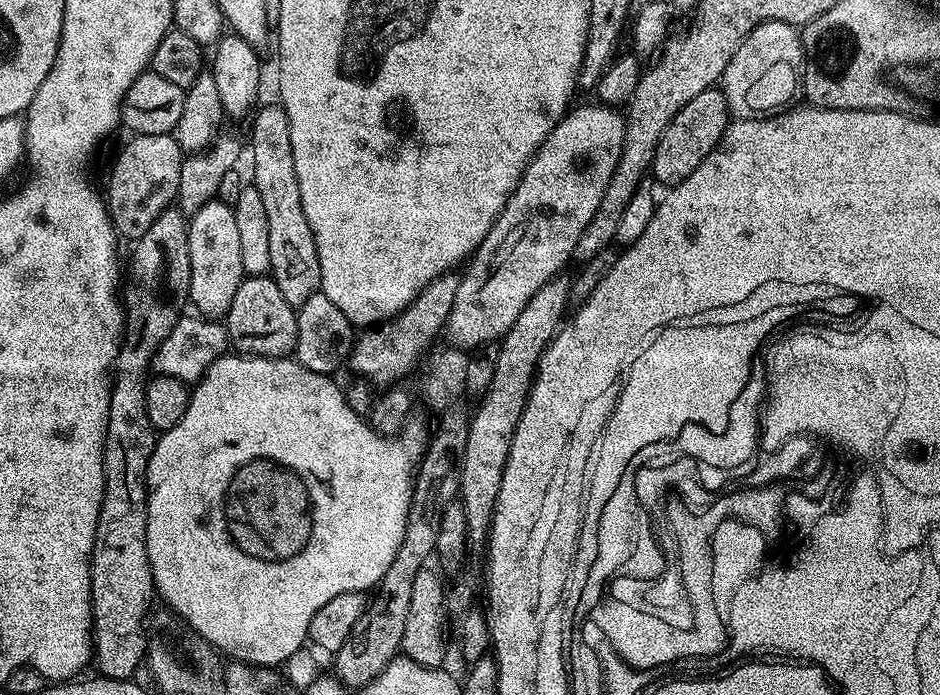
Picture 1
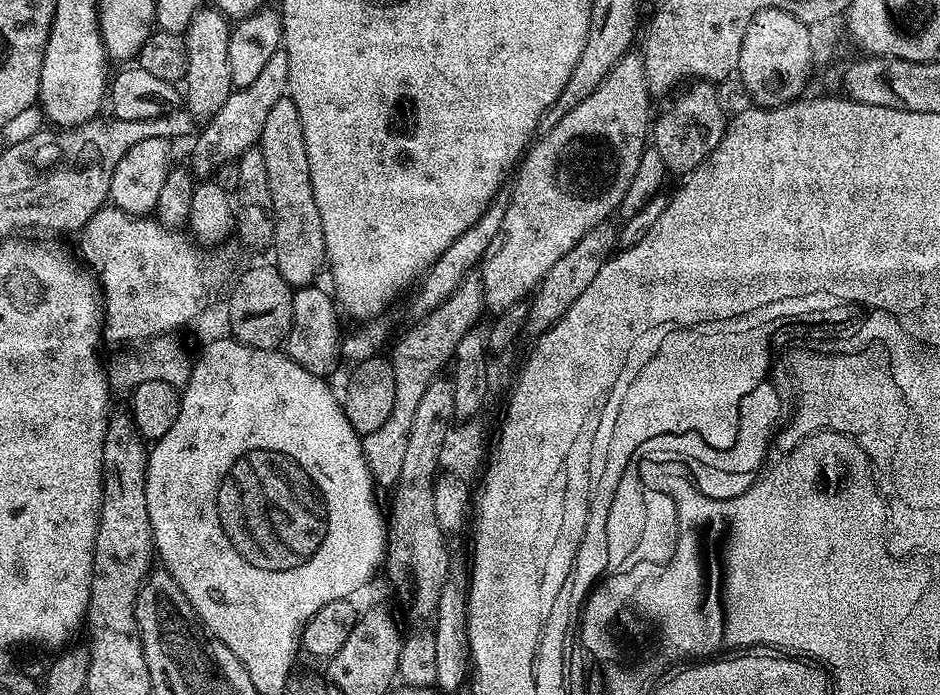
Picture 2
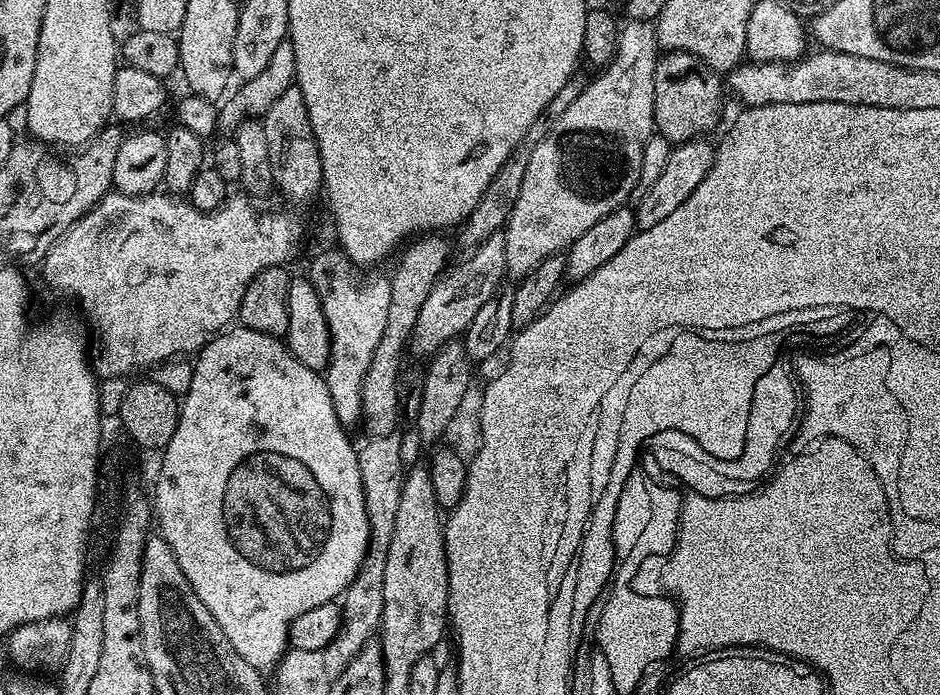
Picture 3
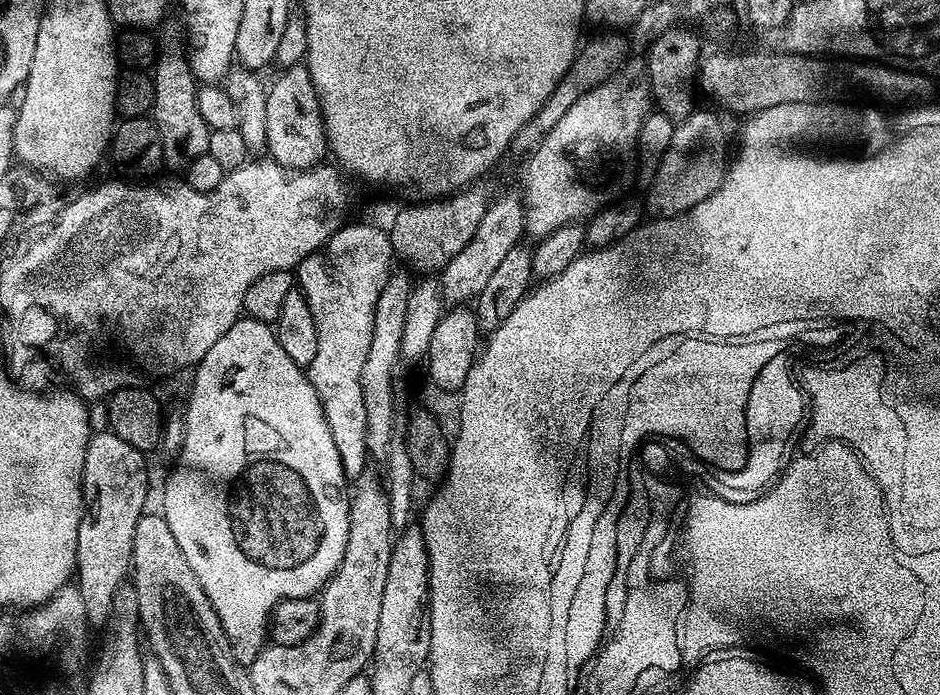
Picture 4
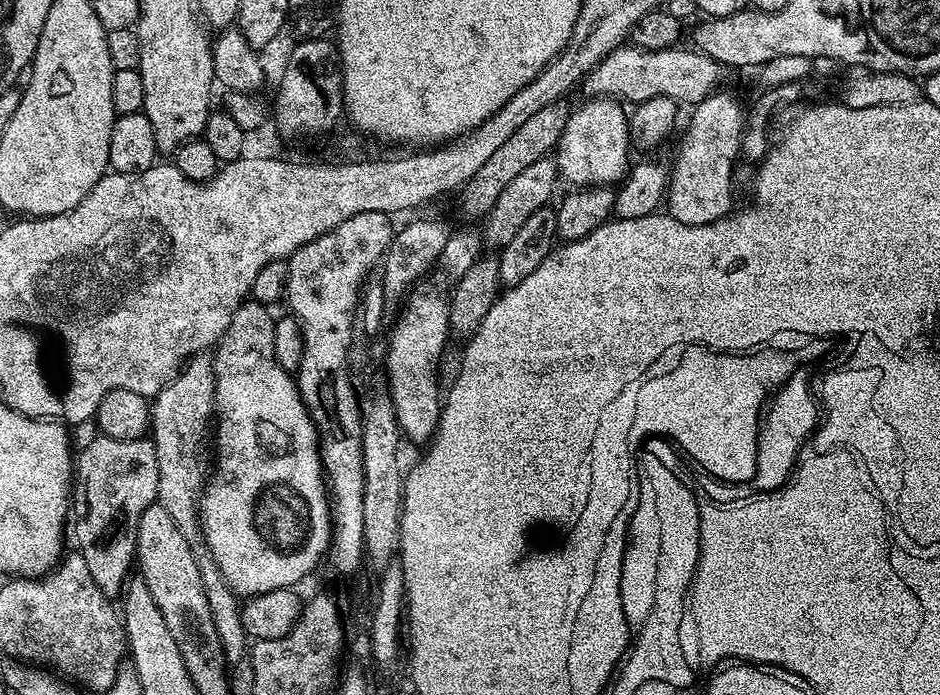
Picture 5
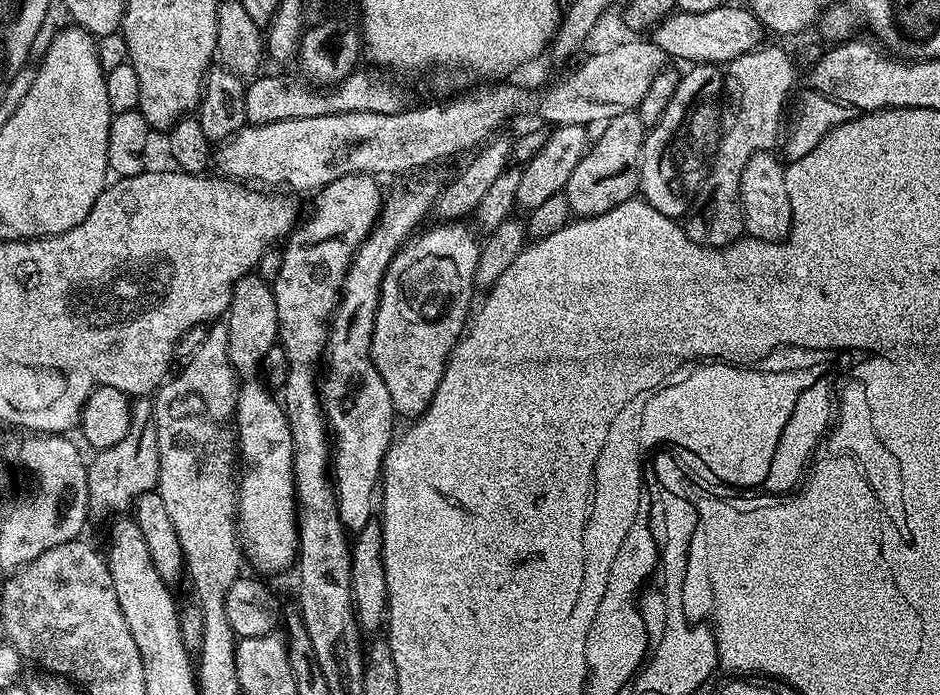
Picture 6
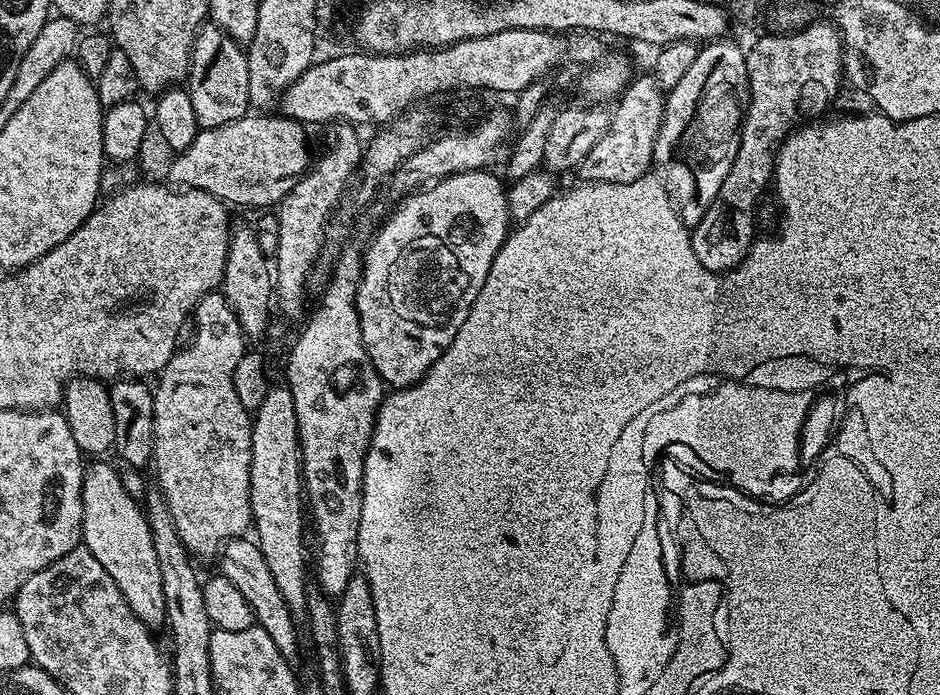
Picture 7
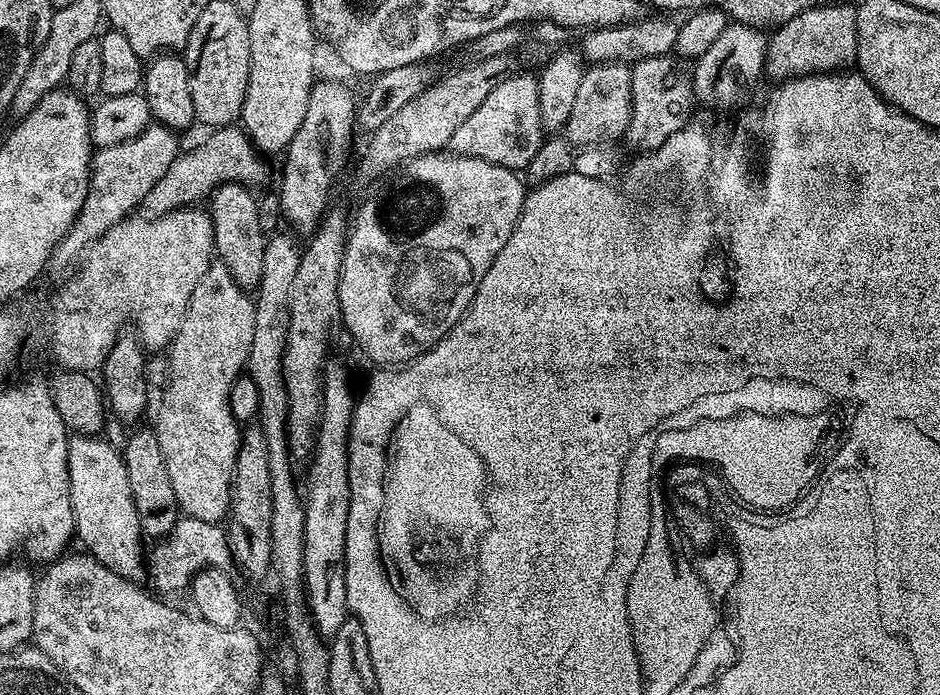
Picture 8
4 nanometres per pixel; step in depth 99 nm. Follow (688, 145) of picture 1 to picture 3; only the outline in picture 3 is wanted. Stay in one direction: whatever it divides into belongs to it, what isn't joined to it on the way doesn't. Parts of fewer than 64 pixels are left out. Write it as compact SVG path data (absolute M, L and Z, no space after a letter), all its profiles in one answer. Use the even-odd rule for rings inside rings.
M665 51L657 59L654 74L654 128L675 146L707 137L724 108L722 80L693 52Z

